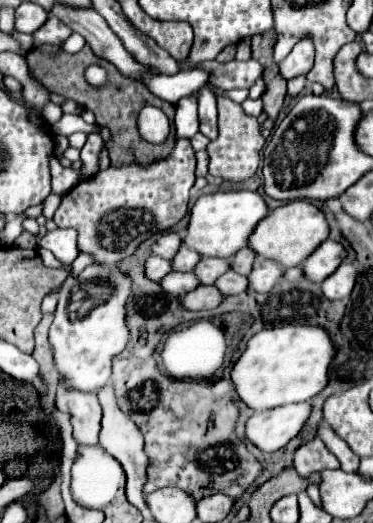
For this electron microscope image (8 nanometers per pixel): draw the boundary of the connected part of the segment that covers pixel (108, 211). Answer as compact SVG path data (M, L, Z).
M177 140L177 146L173 148L171 156L167 160L161 160L153 166L123 166L107 170L101 170L93 178L77 184L71 192L67 192L61 200L61 206L57 208L53 220L59 228L75 228L79 232L79 250L91 252L95 256L97 264L117 264L125 256L131 256L135 248L151 238L157 232L173 228L185 214L189 204L189 190L195 184L195 150L193 146L187 148L187 140Z

